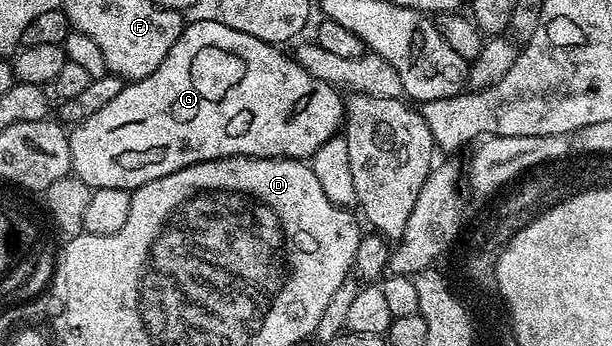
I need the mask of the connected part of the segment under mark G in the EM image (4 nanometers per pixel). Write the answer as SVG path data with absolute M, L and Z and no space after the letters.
M218 18L204 19L194 23L186 22L181 28L179 41L175 41L175 45L171 45L171 53L167 53L167 57L163 57L163 65L159 65L159 69L155 69L155 73L142 79L126 82L122 86L119 97L114 97L104 109L99 109L99 113L87 117L68 132L71 161L73 162L72 174L94 189L106 187L107 189L123 189L131 193L136 187L147 185L147 181L167 177L167 173L175 173L184 167L212 159L246 155L256 159L308 160L317 152L319 145L323 145L325 141L333 138L342 130L345 105L338 88L333 87L330 83L319 81L319 77L311 77L311 73L307 73L292 54L284 55L281 51L284 50L280 46L267 41L259 41L259 37L251 37L248 33L239 33L239 29L231 29L227 25L223 25Z

